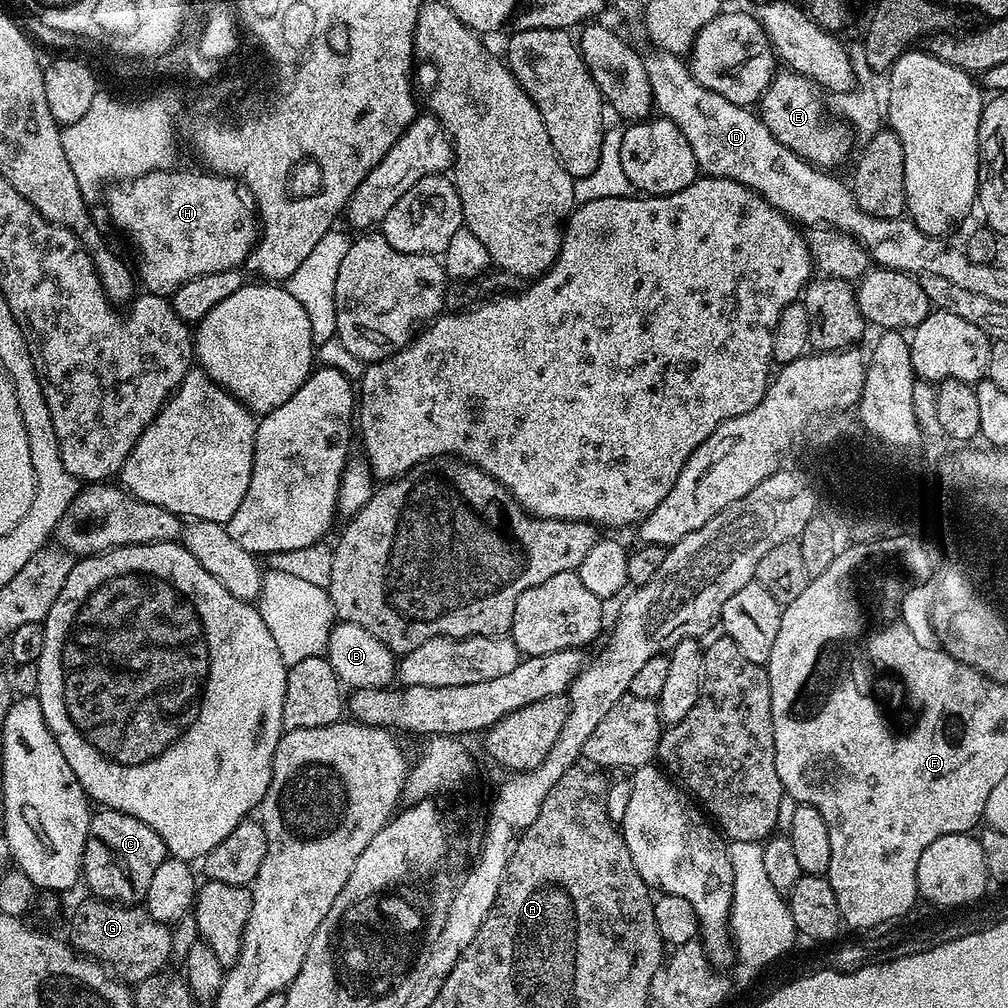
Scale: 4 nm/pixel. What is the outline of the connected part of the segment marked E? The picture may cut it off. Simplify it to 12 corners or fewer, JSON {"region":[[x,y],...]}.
{"region":[[780,70],[760,121],[821,170],[853,155],[854,132],[828,117],[821,89]]}

